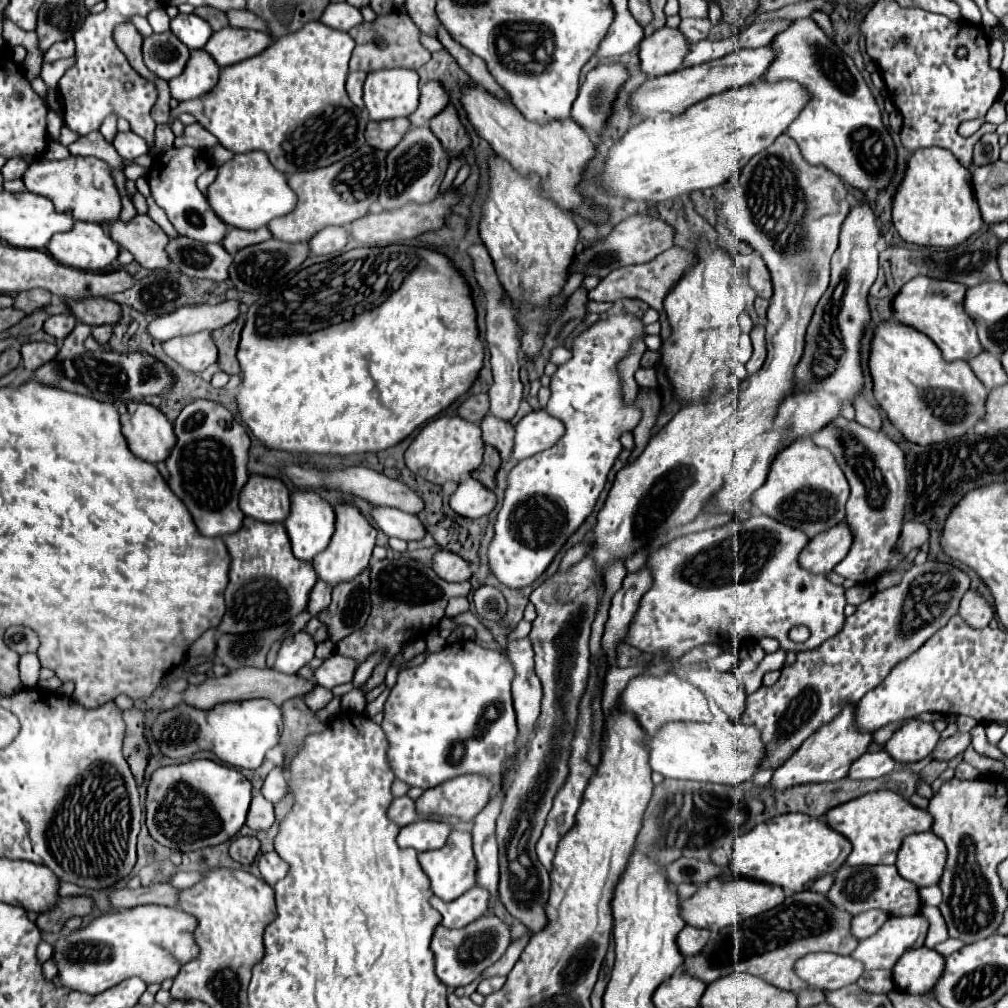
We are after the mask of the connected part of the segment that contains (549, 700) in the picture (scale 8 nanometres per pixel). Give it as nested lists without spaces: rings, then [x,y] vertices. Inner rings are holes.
[[[584,558],[568,572],[556,572],[530,594],[530,602],[538,612],[532,622],[530,638],[536,652],[536,674],[544,688],[542,712],[536,728],[538,734],[530,742],[526,760],[516,770],[516,778],[506,792],[502,812],[496,820],[496,840],[500,848],[500,900],[504,908],[530,932],[540,932],[546,928],[548,920],[546,902],[550,894],[550,876],[538,862],[534,844],[538,842],[546,814],[552,808],[552,798],[568,774],[566,762],[578,718],[578,704],[588,682],[590,626],[602,596],[594,584],[594,562]]]

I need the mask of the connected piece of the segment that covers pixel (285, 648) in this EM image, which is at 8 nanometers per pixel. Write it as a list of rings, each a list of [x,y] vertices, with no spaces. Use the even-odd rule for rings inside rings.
[[[298,632],[292,638],[286,638],[282,642],[282,648],[278,650],[274,670],[284,674],[296,674],[302,666],[306,666],[314,658],[314,648],[316,648],[316,642],[304,632]]]

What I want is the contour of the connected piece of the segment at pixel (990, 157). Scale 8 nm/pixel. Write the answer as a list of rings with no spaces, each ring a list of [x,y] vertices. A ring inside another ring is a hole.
[[[986,134],[978,140],[978,144],[974,148],[974,166],[990,164],[990,162],[998,160],[998,154],[1000,154],[998,134]]]

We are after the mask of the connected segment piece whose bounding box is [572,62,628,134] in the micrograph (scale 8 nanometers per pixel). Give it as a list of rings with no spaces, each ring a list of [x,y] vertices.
[[[602,64],[588,72],[580,94],[572,104],[572,118],[590,134],[598,134],[610,114],[610,104],[618,88],[626,82],[628,72],[622,64]]]

